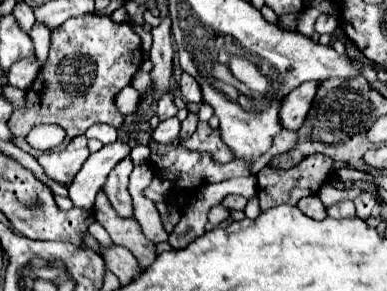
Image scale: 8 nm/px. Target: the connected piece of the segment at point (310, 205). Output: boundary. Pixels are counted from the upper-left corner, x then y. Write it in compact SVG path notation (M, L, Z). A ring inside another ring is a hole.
M307 196L307 198L301 198L299 202L297 202L297 208L303 212L303 214L307 214L307 216L311 216L311 218L315 218L315 220L323 220L323 218L327 218L327 212L325 212L325 206L321 204L321 200L319 200L319 196Z

